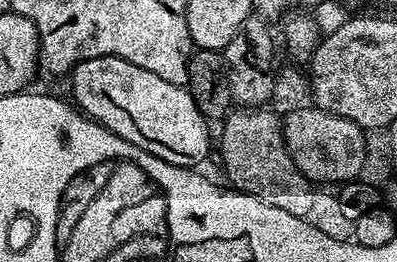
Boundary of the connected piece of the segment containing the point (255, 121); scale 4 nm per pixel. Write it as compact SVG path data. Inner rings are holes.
M238 107L226 114L221 125L222 155L220 155L220 162L221 167L226 170L227 182L238 192L252 195L264 203L272 203L272 207L280 207L280 211L288 211L288 215L309 218L310 212L314 209L315 186L296 167L282 134L280 117L277 117L270 107Z

